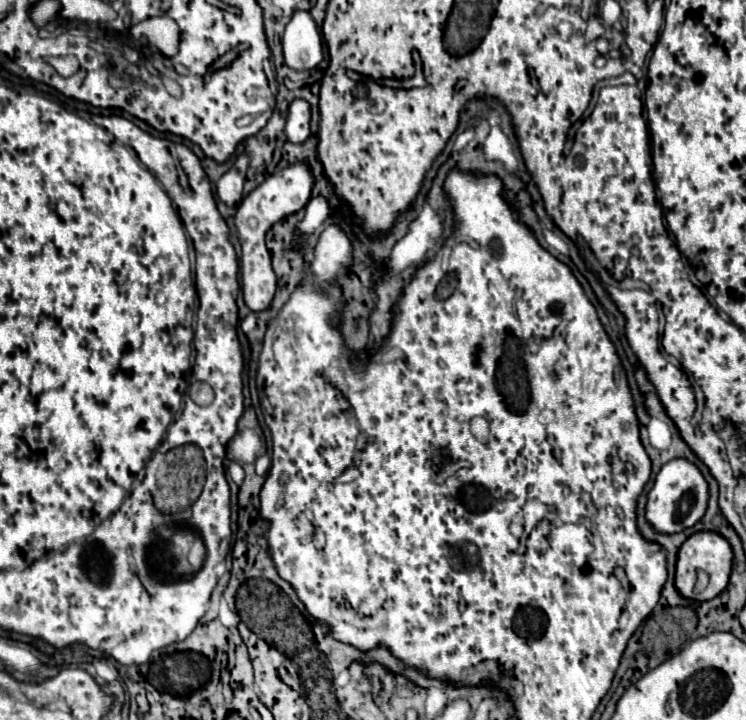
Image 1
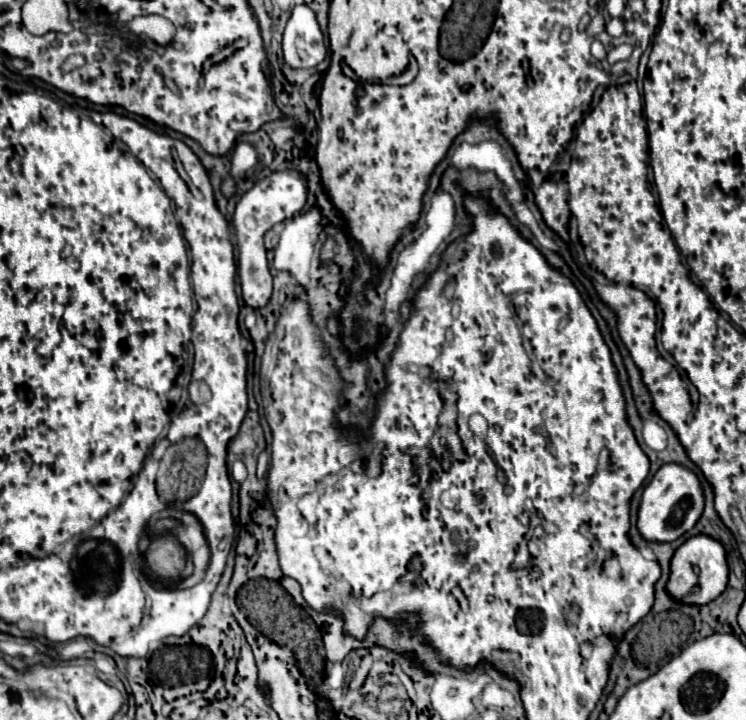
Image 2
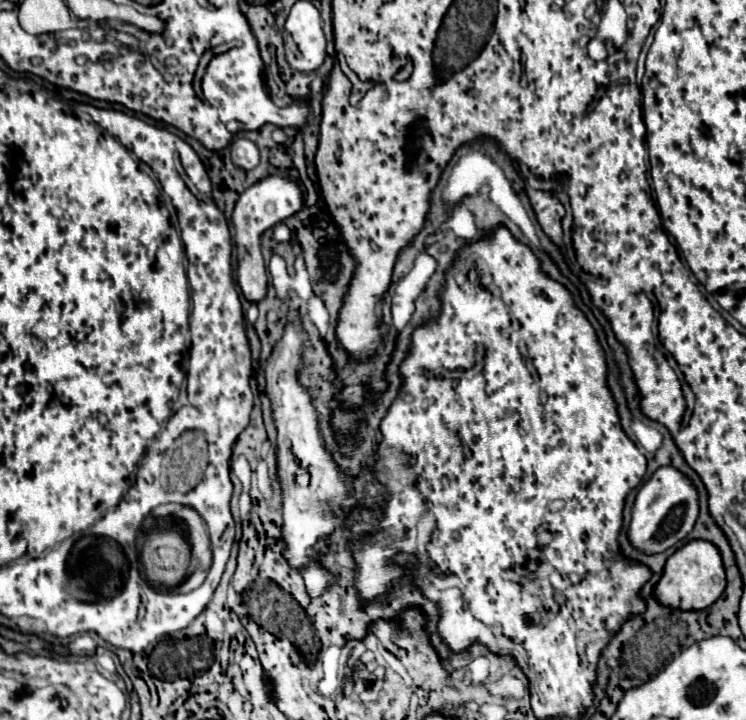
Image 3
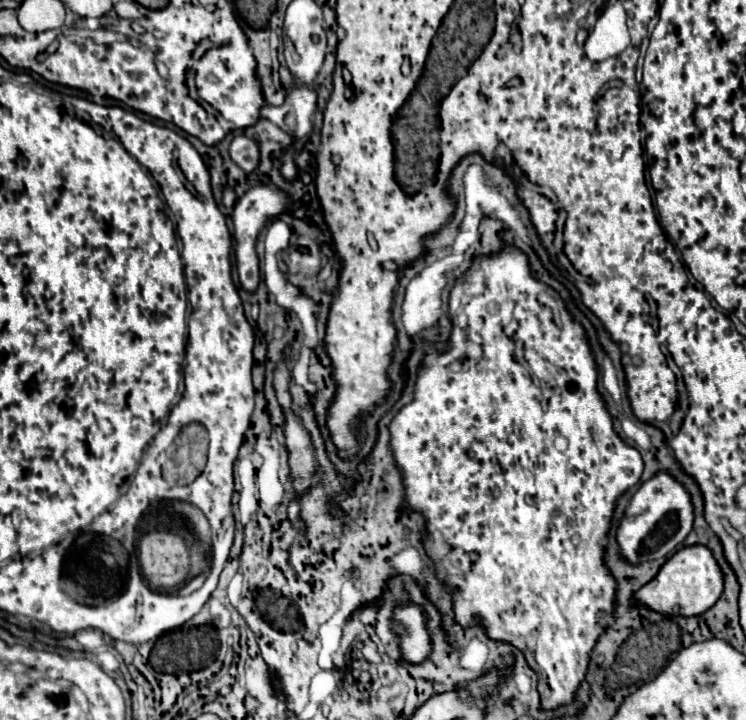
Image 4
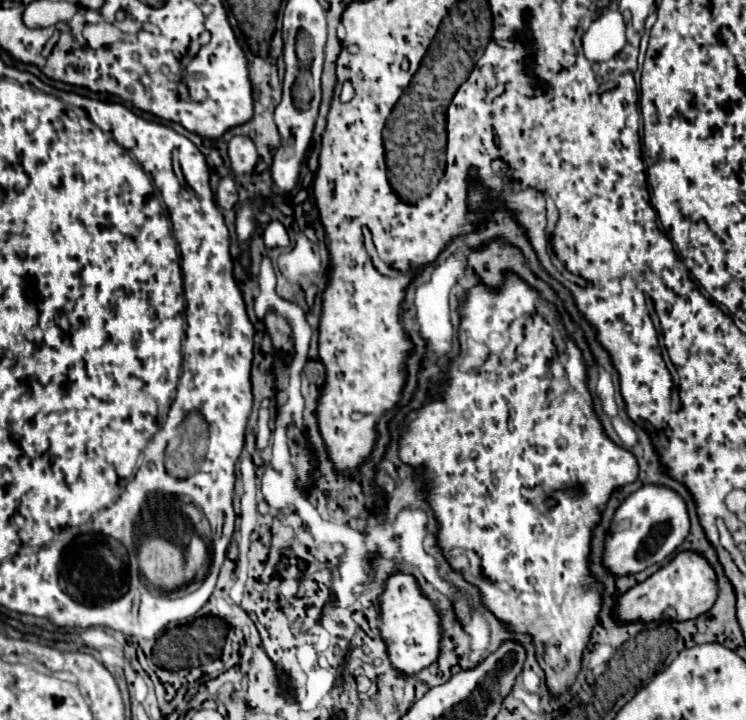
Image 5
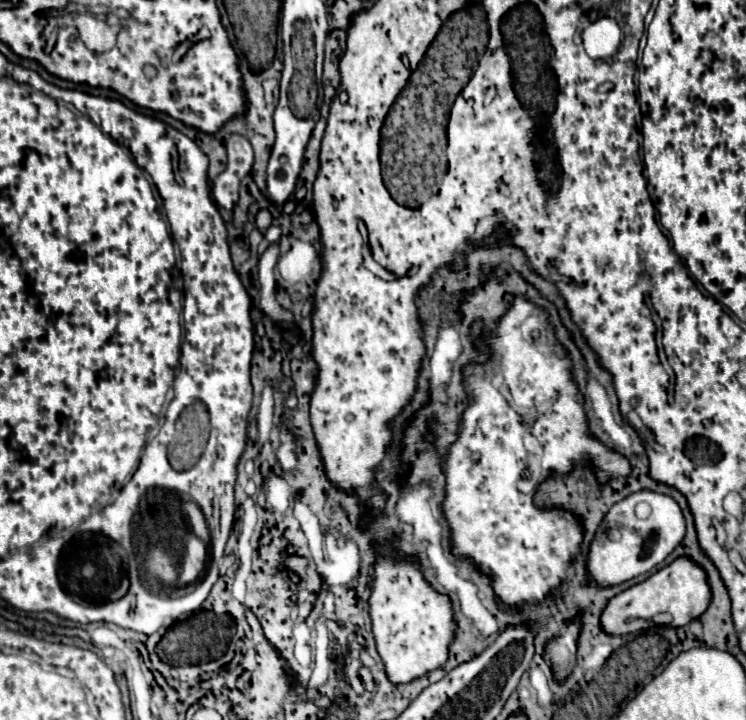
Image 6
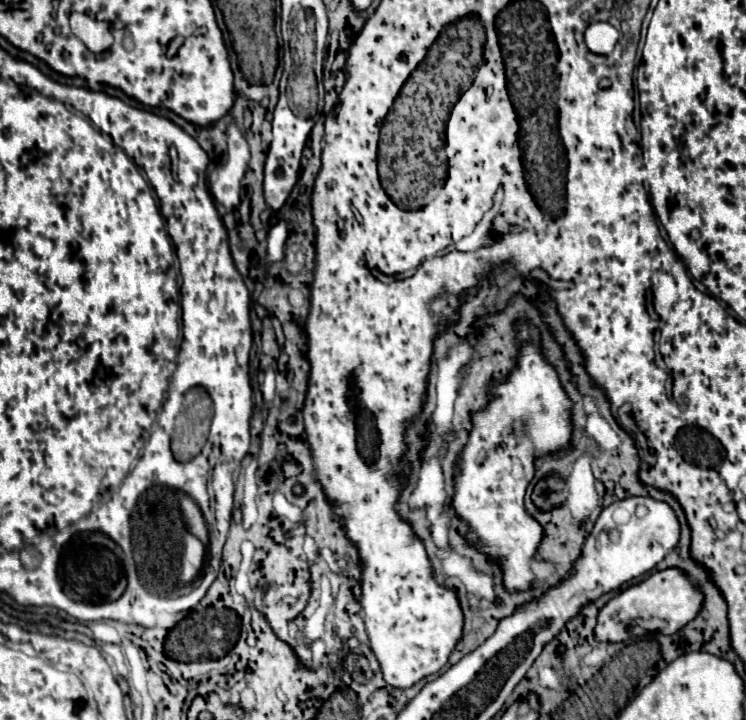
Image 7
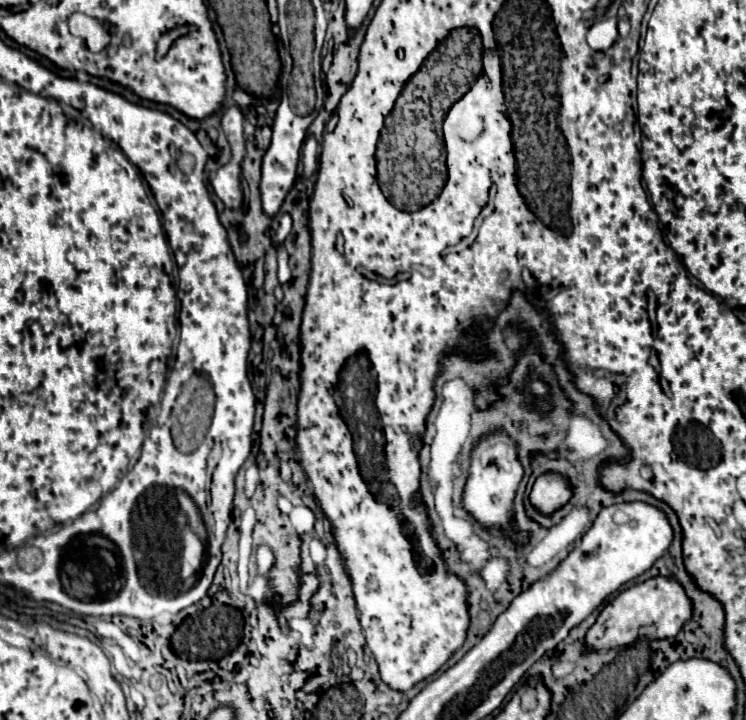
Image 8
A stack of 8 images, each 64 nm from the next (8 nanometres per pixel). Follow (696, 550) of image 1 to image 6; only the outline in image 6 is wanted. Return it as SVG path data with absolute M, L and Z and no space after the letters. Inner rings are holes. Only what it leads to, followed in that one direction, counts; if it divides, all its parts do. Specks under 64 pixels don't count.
M680 556L672 564L654 572L644 582L634 584L628 590L616 594L608 602L606 610L602 612L600 622L602 622L604 632L608 632L608 634L628 634L628 632L648 628L652 616L656 616L660 612L670 612L674 616L670 626L676 628L676 626L684 626L684 624L696 620L698 616L702 616L708 610L710 600L712 600L712 590L708 588L708 576L704 576L704 568L698 566L688 556Z

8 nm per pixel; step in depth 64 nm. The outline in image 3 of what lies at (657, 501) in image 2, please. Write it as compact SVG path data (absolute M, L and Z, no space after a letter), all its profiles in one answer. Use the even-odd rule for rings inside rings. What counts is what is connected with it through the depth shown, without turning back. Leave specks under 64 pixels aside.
M662 466L652 474L652 478L640 488L636 496L630 532L628 532L630 542L646 554L664 552L676 542L680 542L694 528L698 512L700 512L700 504L698 504L698 492L694 482L680 470L672 466Z

